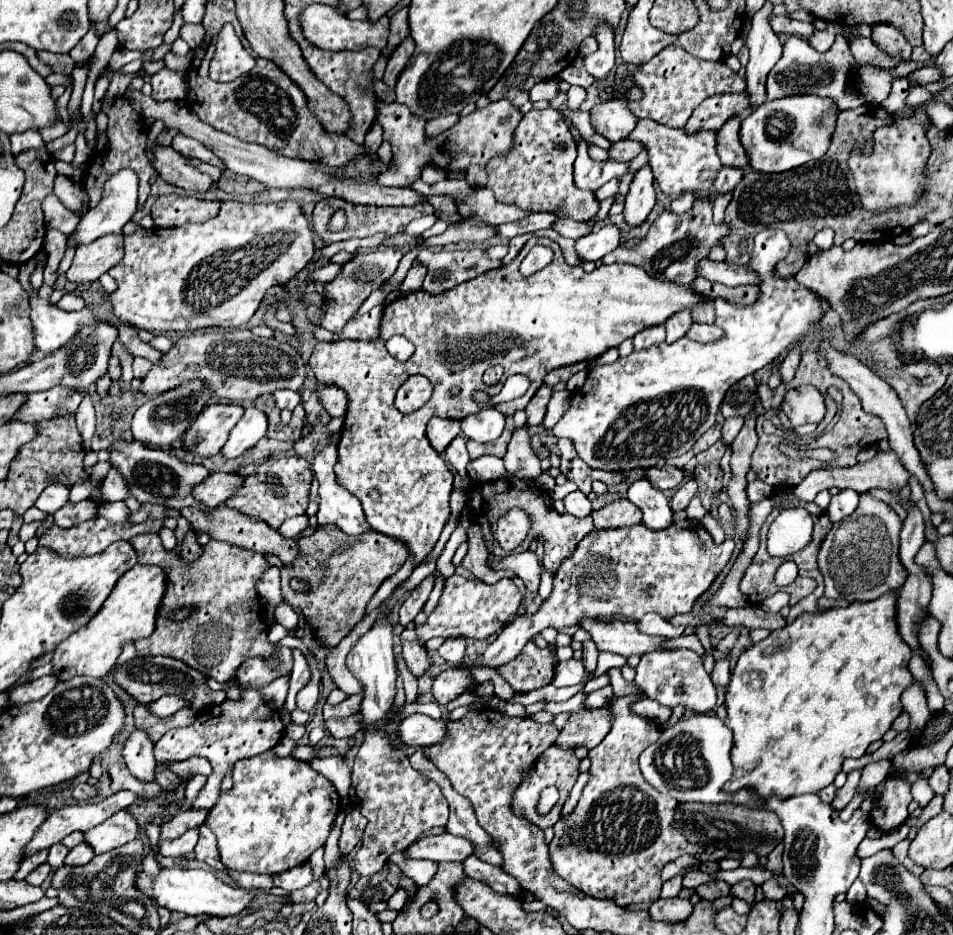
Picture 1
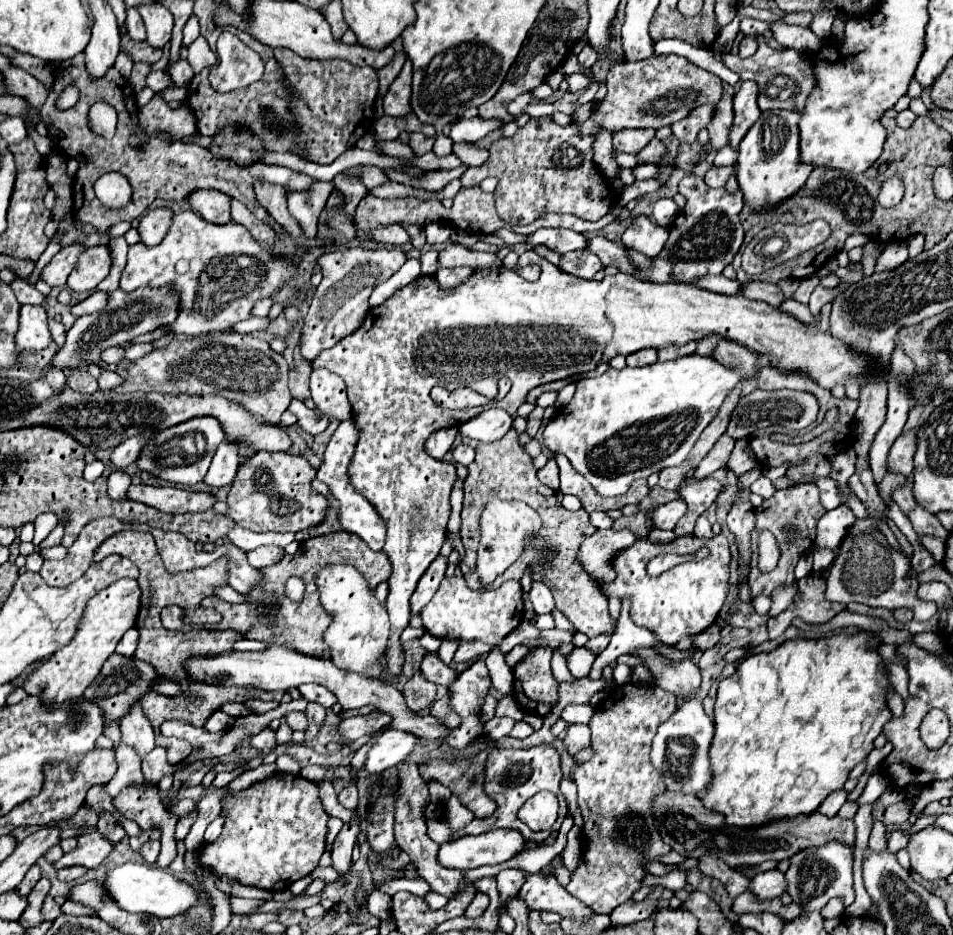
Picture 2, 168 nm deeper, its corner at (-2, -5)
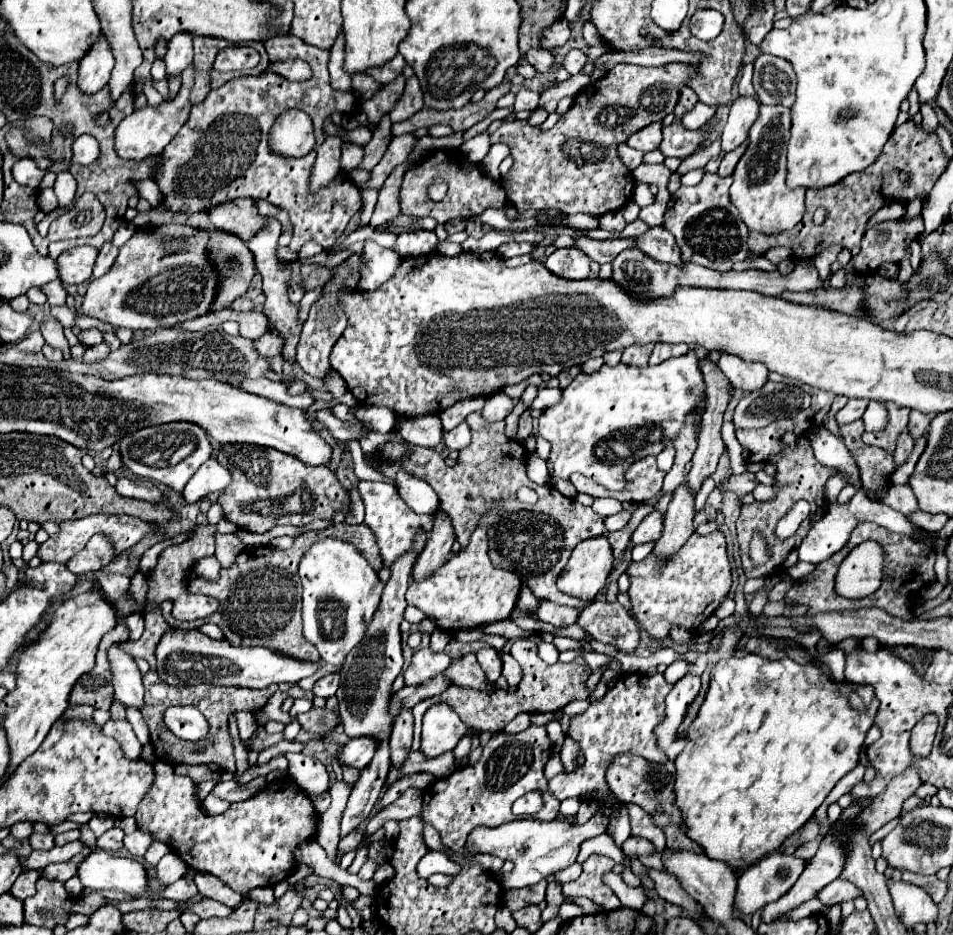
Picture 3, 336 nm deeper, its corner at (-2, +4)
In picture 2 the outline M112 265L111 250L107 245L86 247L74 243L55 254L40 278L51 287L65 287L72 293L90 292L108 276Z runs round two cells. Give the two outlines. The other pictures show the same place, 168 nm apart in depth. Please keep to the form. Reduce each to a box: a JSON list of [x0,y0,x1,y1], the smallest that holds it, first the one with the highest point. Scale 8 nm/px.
[[40,243,87,288],[68,245,112,293]]

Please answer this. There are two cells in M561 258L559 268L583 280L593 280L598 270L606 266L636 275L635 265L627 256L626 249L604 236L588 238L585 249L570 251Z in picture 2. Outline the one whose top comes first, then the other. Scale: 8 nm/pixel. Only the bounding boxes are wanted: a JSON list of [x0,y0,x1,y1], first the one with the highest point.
[[585,236,636,275],[559,249,605,280]]

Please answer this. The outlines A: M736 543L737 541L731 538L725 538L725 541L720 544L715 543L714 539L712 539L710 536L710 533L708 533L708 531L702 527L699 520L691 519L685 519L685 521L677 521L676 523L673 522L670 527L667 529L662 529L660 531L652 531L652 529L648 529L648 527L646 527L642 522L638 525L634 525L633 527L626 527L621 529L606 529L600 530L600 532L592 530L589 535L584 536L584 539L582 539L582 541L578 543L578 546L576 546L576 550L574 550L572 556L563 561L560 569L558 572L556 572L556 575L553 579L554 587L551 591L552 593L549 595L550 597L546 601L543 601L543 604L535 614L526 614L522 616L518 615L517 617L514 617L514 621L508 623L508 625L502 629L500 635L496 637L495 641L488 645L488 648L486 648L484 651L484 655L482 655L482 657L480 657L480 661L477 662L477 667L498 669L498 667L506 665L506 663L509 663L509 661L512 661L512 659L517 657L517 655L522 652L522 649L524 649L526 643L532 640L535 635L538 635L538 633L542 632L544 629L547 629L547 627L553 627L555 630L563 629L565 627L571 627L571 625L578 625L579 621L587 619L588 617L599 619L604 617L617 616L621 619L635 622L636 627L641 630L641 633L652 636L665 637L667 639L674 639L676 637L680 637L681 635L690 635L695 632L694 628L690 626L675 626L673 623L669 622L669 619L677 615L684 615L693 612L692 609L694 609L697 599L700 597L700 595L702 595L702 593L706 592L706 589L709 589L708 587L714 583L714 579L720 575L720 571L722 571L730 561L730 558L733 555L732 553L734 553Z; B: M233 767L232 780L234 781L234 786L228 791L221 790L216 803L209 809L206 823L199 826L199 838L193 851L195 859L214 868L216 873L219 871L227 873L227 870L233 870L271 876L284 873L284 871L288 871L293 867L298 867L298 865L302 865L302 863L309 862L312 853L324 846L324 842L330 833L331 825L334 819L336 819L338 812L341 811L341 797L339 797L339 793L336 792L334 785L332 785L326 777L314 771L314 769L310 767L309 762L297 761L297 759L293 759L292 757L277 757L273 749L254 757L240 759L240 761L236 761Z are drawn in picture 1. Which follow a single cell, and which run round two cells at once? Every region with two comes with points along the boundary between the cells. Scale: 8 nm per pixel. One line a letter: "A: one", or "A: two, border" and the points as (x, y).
A: two, border (668, 621), (657, 612), (646, 612), (635, 622)
B: two, border (206, 823), (206, 826), (216, 837), (219, 860), (226, 870)

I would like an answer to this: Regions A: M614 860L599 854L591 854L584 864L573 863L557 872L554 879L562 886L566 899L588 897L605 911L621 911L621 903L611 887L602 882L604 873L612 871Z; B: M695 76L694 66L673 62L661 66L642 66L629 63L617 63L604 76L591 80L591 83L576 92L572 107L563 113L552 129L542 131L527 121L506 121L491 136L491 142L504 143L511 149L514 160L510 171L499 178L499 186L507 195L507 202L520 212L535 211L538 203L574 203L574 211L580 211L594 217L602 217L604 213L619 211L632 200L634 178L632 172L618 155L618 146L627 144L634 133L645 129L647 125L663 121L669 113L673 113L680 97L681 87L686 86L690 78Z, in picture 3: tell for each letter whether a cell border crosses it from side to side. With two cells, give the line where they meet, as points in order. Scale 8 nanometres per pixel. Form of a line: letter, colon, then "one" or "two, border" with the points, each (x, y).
A: two, border (582, 864), (580, 874), (574, 880), (561, 885)
B: one

